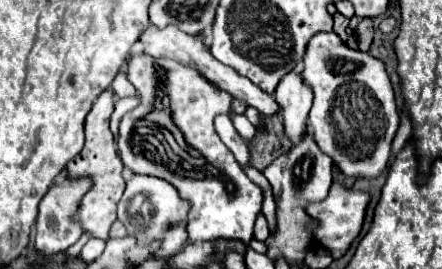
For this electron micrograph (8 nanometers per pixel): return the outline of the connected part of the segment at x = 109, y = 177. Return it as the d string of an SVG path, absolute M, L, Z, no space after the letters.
M106 89L100 93L100 97L94 101L88 117L86 117L86 143L82 151L72 159L72 163L66 165L66 175L70 175L72 181L76 179L90 179L92 187L82 197L78 211L72 219L80 223L80 227L86 227L94 237L108 239L110 225L116 221L116 205L124 193L124 179L122 179L122 161L116 153L116 141L110 131L110 115L114 111L114 91Z

